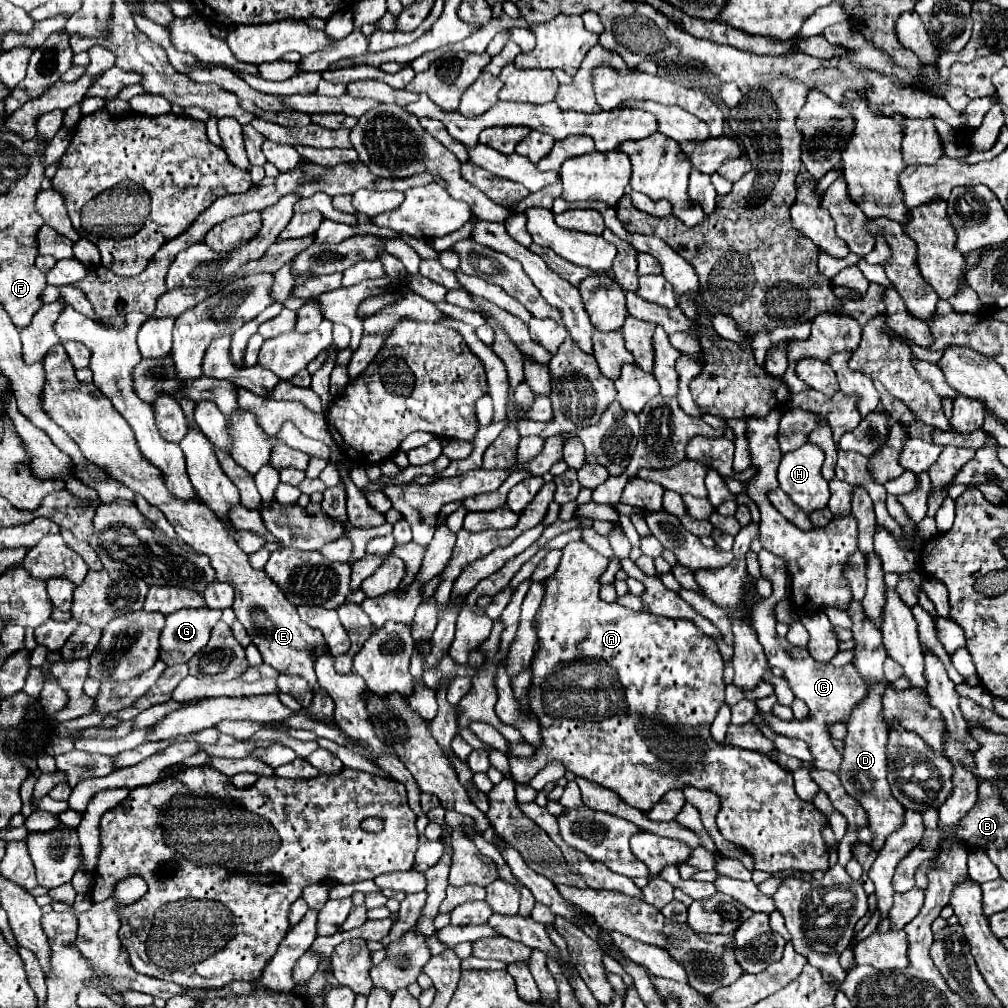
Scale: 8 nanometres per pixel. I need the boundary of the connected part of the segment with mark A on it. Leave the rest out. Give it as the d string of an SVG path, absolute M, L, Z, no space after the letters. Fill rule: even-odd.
M575 541L563 549L561 563L555 575L549 579L549 591L535 617L539 649L531 663L533 675L527 693L529 711L541 723L543 743L535 747L531 757L509 759L509 773L513 783L527 785L545 765L561 761L565 769L573 771L577 777L615 791L619 799L643 813L651 811L651 807L665 795L667 789L685 785L709 789L721 797L717 827L723 839L745 849L753 857L753 869L767 871L771 875L789 869L807 873L827 871L829 855L821 837L821 827L825 825L823 813L813 803L801 801L797 797L793 775L771 761L767 755L719 743L695 743L695 757L687 755L683 767L659 767L659 763L651 759L651 751L639 751L635 755L633 749L639 743L639 717L645 719L645 715L655 715L655 719L663 719L663 723L679 725L685 729L713 723L719 707L725 701L723 657L717 643L707 635L699 635L699 627L695 627L695 623L689 619L663 619L650 612L634 612L616 602L603 603L599 598L599 578L608 565L607 557L593 551L587 543Z

